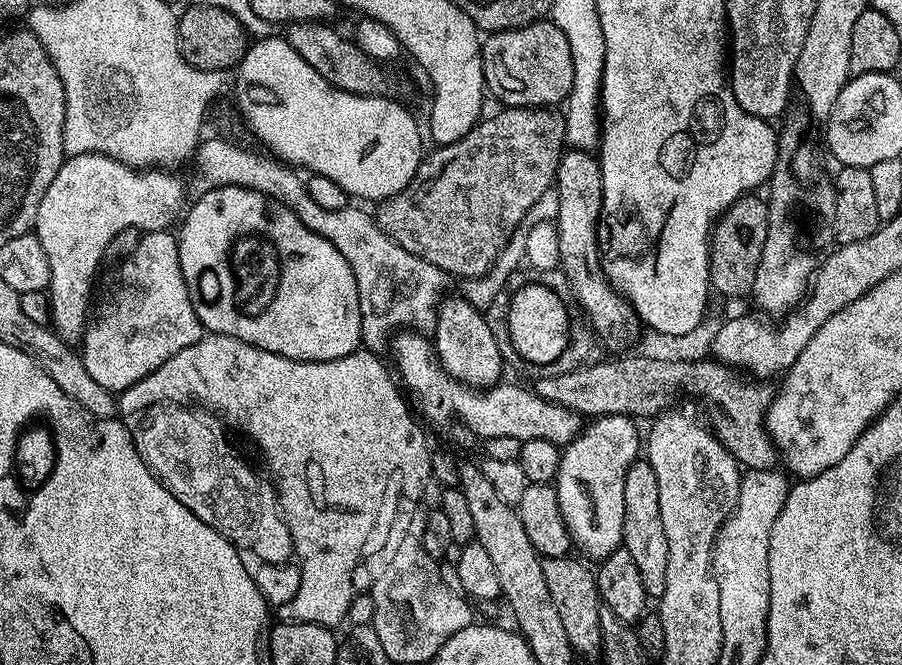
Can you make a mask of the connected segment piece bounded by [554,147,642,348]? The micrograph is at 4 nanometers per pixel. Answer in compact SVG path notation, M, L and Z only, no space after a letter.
M569 147L561 155L556 171L554 187L560 193L556 227L556 248L560 251L559 263L570 278L572 289L580 302L580 308L593 333L608 348L620 348L628 344L642 329L642 321L636 315L625 296L612 287L604 275L602 261L598 255L598 225L602 220L604 191L600 177L600 161L591 151Z

